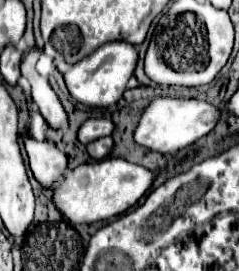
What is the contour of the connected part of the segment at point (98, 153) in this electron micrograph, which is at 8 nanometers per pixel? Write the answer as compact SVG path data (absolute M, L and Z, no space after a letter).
M101 137L101 139L87 145L87 153L93 159L99 161L99 159L103 159L103 157L107 157L111 153L111 147L113 147L113 139L111 137Z

